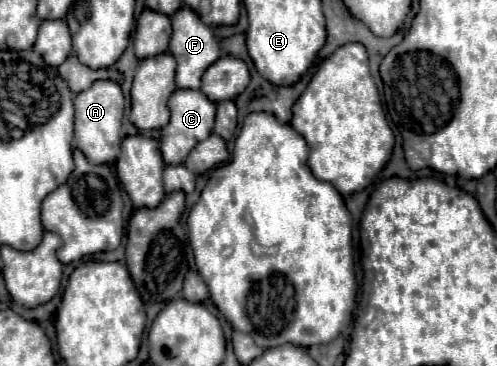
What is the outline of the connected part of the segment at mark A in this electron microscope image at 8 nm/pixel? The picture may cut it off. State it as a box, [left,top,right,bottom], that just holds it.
[73,80,123,164]

